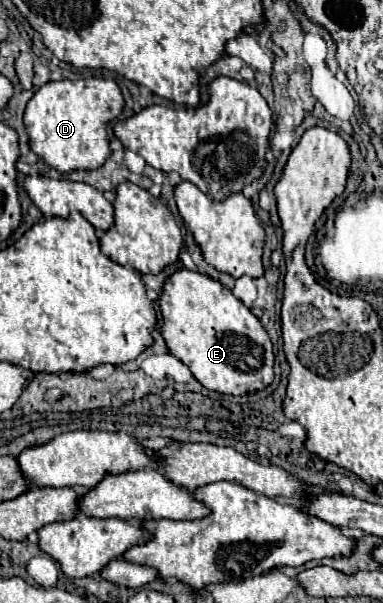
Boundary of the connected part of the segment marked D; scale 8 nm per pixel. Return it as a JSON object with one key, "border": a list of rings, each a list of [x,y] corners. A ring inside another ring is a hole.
{"border":[[[79,79],[79,81],[49,81],[39,87],[27,103],[23,123],[29,133],[31,149],[59,173],[93,171],[103,167],[111,157],[107,139],[107,125],[125,109],[121,89],[107,79]]]}

